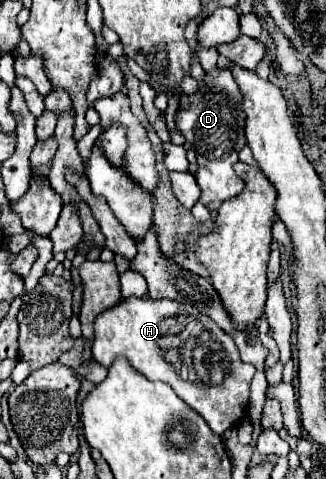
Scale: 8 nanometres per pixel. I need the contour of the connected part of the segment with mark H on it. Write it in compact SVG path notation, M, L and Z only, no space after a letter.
M148 296L122 298L116 306L108 308L104 314L96 316L92 356L104 368L110 368L110 364L118 356L124 356L138 372L146 374L146 378L170 384L174 388L174 392L178 396L182 396L182 400L188 406L192 406L218 436L222 436L230 428L236 428L240 424L240 420L244 418L246 408L248 408L250 382L256 372L254 366L246 366L240 360L240 354L238 354L238 348L236 348L232 336L226 334L222 328L218 328L202 312L198 312L198 308L184 306L176 300L166 300L166 298L152 300Z

